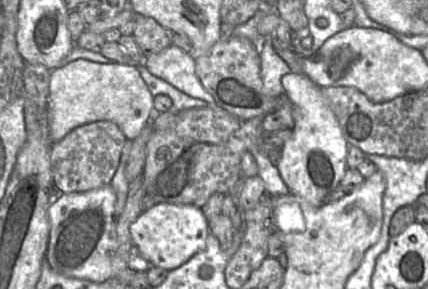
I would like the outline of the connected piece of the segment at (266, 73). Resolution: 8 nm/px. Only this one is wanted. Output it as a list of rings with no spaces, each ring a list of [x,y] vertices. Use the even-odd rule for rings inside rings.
[[[273,35],[265,37],[266,41],[260,53],[260,75],[266,92],[273,97],[279,97],[285,92],[281,78],[290,73],[291,69],[273,49],[270,39]]]

